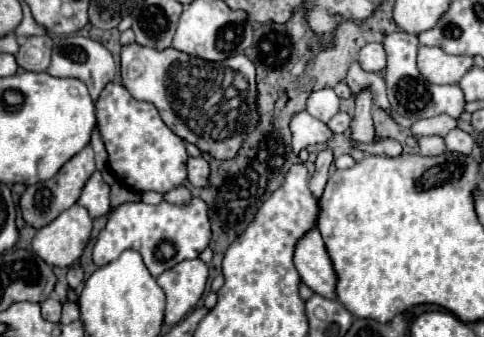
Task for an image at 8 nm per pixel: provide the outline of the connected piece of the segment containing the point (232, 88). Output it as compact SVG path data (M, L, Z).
M129 43L121 47L121 77L125 89L139 101L153 103L165 121L165 125L181 139L197 145L201 151L213 155L215 159L231 159L239 151L239 145L251 129L259 123L259 113L255 109L255 65L245 55L235 55L223 61L205 61L191 57L183 51L167 47L163 51L153 47L143 47L139 43Z

